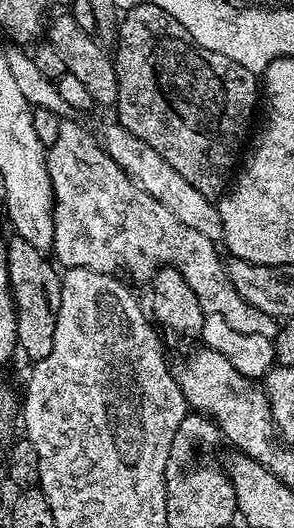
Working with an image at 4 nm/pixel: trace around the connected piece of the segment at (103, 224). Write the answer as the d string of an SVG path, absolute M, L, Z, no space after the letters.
M73 118L62 119L59 138L55 138L55 142L47 148L55 226L51 252L52 255L57 255L56 263L62 269L86 268L110 274L116 273L116 268L126 268L135 279L145 281L148 281L158 268L172 266L183 274L183 278L187 278L187 286L195 290L195 298L199 298L199 306L206 314L222 316L228 324L235 326L235 330L243 334L263 334L271 341L276 338L278 321L263 314L263 310L255 310L255 306L247 303L237 293L235 286L231 286L231 278L225 272L226 261L221 260L217 253L218 245L197 230L178 223L175 214L167 206L145 192L140 184L113 161L96 135L89 136L88 130L76 122Z

